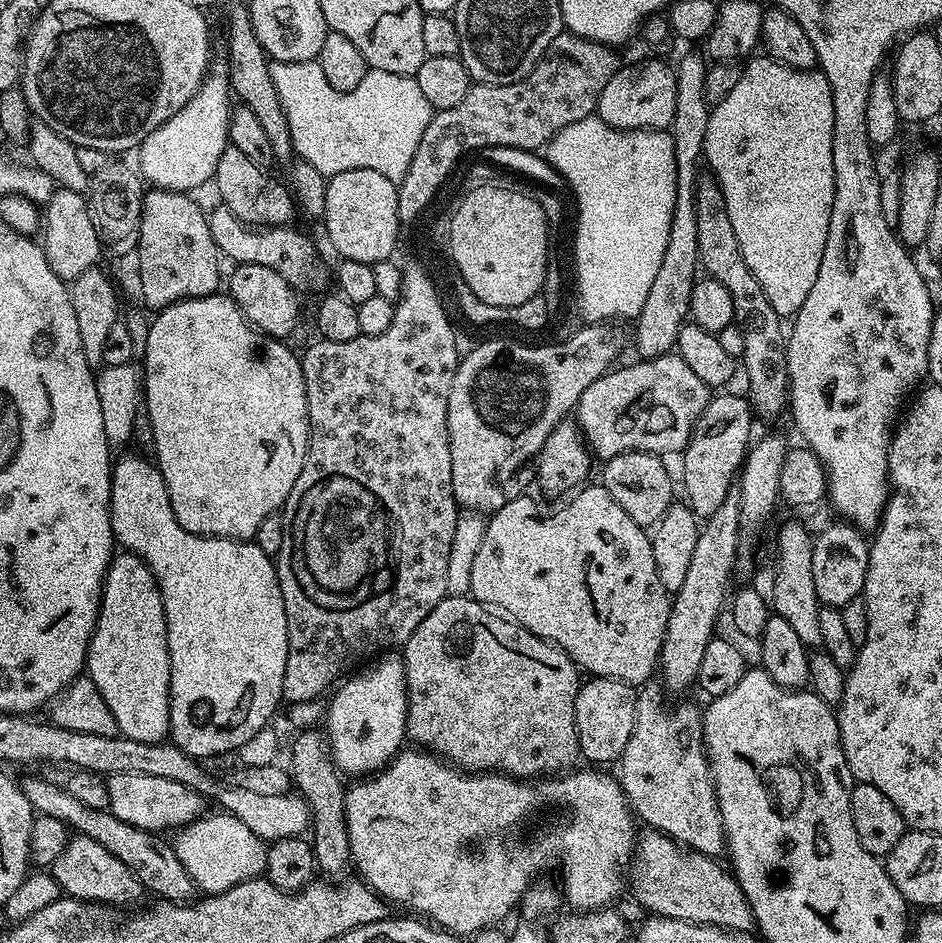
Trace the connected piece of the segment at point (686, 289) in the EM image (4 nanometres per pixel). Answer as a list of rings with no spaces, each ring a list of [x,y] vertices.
[[[684,56],[677,64],[674,64],[677,101],[674,105],[673,120],[670,125],[674,162],[676,163],[674,214],[670,222],[670,234],[666,238],[666,254],[662,254],[662,263],[658,265],[658,274],[654,274],[654,282],[646,294],[646,302],[642,302],[642,310],[634,320],[636,348],[640,351],[639,355],[646,360],[652,360],[655,356],[667,356],[675,349],[678,334],[686,323],[692,286],[698,279],[698,269],[700,268],[698,218],[694,210],[694,194],[698,175],[696,167],[702,164],[710,111],[708,99],[704,94],[709,65],[706,63],[705,57],[700,56]]]

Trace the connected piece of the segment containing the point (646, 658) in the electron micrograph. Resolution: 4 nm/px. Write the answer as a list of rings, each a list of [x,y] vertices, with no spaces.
[[[602,486],[588,487],[581,487],[571,497],[573,500],[569,504],[564,504],[561,508],[554,509],[553,512],[550,505],[543,504],[540,500],[531,500],[531,495],[525,494],[506,502],[506,506],[491,513],[484,525],[482,546],[478,546],[478,555],[474,558],[474,570],[470,570],[470,595],[473,600],[480,601],[489,609],[499,610],[505,617],[515,620],[517,624],[530,630],[530,634],[543,640],[549,640],[551,644],[557,644],[563,652],[568,653],[568,657],[575,662],[576,667],[587,673],[589,677],[601,676],[640,686],[651,681],[658,668],[666,626],[672,613],[670,594],[662,586],[662,582],[658,582],[651,535],[645,529],[640,528],[638,522],[634,522],[634,518],[630,518],[630,514],[626,514],[626,510],[618,506],[618,502],[614,502],[614,498],[610,498],[605,488]]]

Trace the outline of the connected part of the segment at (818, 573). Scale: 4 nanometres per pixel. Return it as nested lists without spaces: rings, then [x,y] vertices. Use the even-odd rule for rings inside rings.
[[[847,522],[839,523],[828,524],[820,533],[815,533],[812,541],[812,569],[814,590],[818,590],[821,605],[841,609],[863,593],[866,570],[870,566],[870,540],[863,531],[857,530],[853,525]]]

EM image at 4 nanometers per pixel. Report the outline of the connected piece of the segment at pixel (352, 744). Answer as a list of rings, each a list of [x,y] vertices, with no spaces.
[[[384,654],[372,663],[361,667],[355,675],[348,678],[353,678],[353,680],[345,679],[331,693],[331,696],[333,695],[332,701],[328,704],[326,735],[328,746],[332,749],[332,761],[341,773],[347,774],[349,772],[350,775],[356,776],[352,778],[368,778],[379,772],[381,768],[387,768],[401,751],[402,745],[400,743],[405,743],[406,740],[404,727],[406,726],[406,714],[408,713],[408,691],[406,690],[403,659],[396,654]]]

